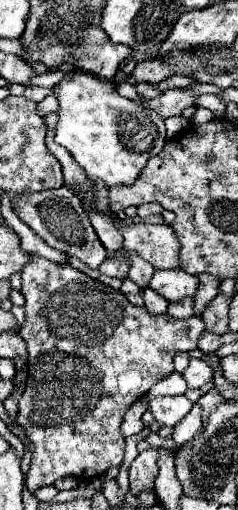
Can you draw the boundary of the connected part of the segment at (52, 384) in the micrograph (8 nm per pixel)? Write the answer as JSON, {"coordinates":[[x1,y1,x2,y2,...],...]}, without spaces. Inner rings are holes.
{"coordinates":[[33,257,21,275,27,317,19,335,25,339,29,351,29,379,19,399,17,425,25,429,35,447,27,473,27,487,33,493,37,487,53,485,61,477,85,479,87,475,87,479,93,479,121,465,125,451,121,421,125,411,159,379,173,373,173,357,179,351,197,347,205,323,201,317,177,321,167,313,151,315,145,307,131,305,121,291,87,277,71,265,59,265,41,257]]}

